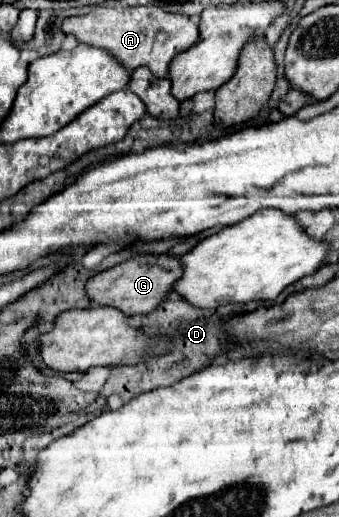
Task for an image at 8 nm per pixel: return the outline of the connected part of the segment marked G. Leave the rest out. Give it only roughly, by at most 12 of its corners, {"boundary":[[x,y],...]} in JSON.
{"boundary":[[140,254],[86,282],[94,306],[156,310],[182,264]]}

